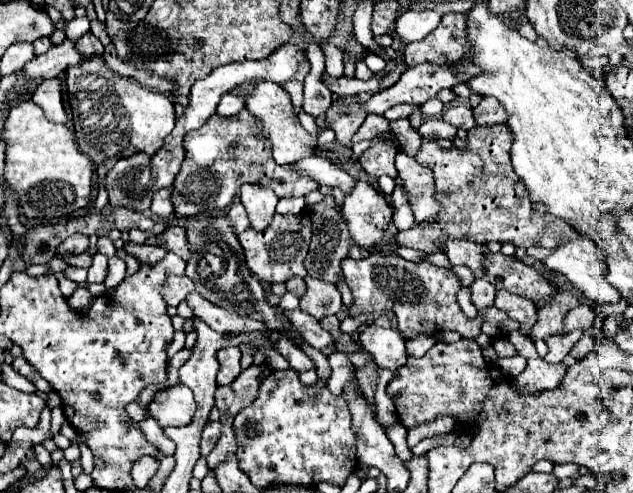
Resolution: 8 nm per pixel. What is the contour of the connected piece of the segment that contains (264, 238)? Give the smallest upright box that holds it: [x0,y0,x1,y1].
[238,211,312,283]

